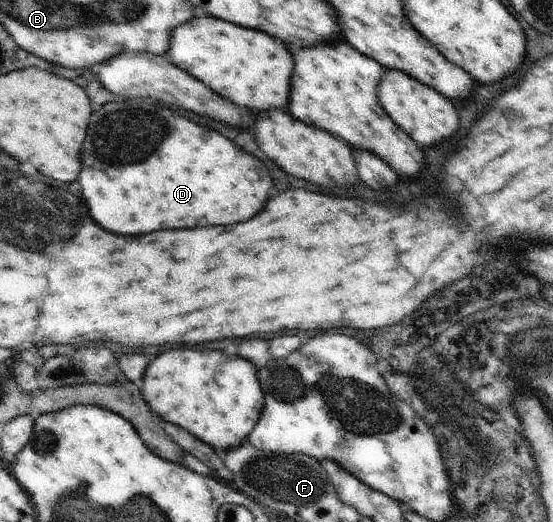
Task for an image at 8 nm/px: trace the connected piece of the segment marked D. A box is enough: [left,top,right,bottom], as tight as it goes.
[77,99,273,236]

